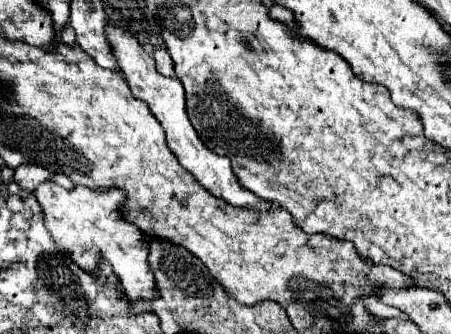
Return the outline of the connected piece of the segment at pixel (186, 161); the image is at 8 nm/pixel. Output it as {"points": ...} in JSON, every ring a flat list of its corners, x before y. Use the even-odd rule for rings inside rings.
{"points":[[107,23,107,37,109,37,109,43,113,47,113,53,117,57,117,65,119,65,119,71,123,73,123,77,127,79,129,87,131,87,131,93,143,101,149,103,151,107,151,113,157,117,157,121,163,125,165,133,167,133,167,145,169,149,175,153,177,161,209,191,213,193,215,197,227,201,229,205,235,205,235,207,243,207,243,209,251,209,251,211,267,211,267,209,273,209,273,203,265,201,265,199,259,199,255,193,251,193,249,189,245,189,235,173,231,171,231,163,229,163,229,157,221,157,221,155,215,155,211,153,205,143,197,137,197,131,193,129,191,121,189,121,189,115,187,115,187,101,185,101,185,91,183,91,183,85,179,79,169,79,169,77,163,77,157,69,155,69,155,61,153,57,149,57,143,47,137,43,137,39,133,39,133,35,129,35,127,31,123,31,121,27,115,27,111,23]]}

